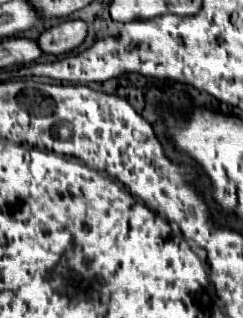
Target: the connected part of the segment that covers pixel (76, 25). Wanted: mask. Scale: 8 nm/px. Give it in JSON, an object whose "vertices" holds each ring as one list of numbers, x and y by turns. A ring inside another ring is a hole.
{"vertices":[[66,19,50,29,46,29,38,43,44,49,44,53,54,53,54,55,62,55,68,53,72,49,76,49,88,33,88,23,82,19]]}

